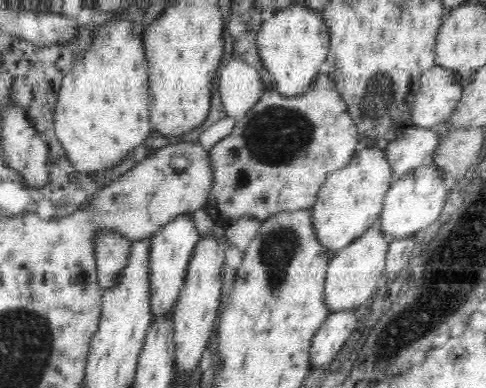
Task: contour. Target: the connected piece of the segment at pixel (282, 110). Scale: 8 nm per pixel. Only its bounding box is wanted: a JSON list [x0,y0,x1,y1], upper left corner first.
[203,72,360,229]

